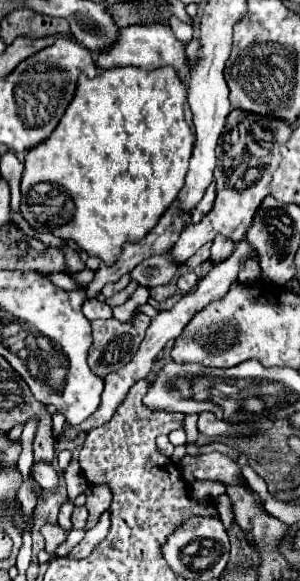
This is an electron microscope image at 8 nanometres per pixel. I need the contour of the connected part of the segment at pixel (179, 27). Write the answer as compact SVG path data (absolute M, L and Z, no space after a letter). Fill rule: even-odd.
M171 16L171 18L169 18L169 26L171 26L171 30L175 32L175 36L177 36L181 42L189 42L189 40L191 40L191 36L193 36L191 24L181 22L177 16Z

